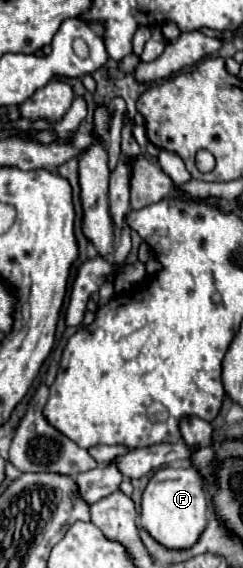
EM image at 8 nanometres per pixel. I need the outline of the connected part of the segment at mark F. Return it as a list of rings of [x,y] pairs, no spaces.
[[[163,467],[149,479],[141,501],[141,525],[167,549],[191,547],[207,525],[207,487],[197,467]]]

